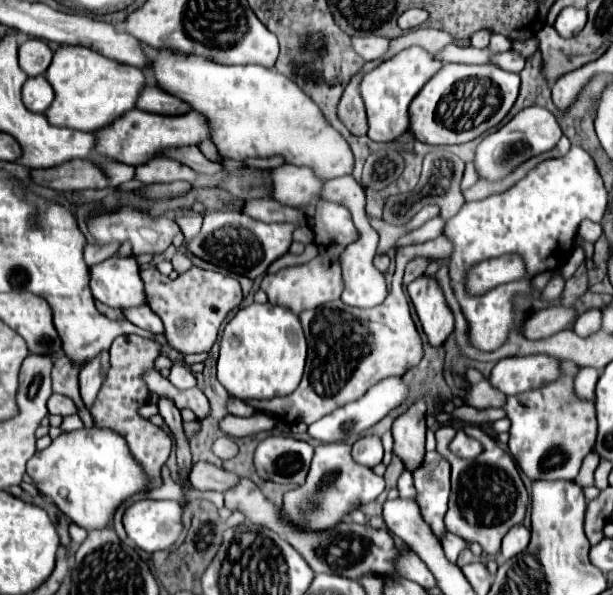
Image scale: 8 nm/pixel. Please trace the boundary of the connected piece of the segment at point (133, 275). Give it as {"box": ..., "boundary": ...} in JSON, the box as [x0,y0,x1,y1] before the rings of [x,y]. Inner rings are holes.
{"box":[90,257,146,309],"boundary":[[[110,257],[90,267],[90,289],[94,299],[114,309],[130,309],[146,305],[140,269],[132,257]]]}

